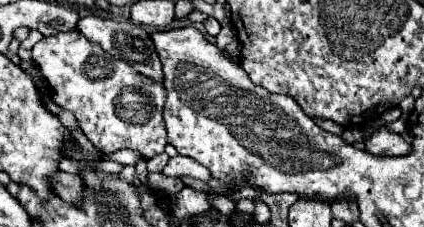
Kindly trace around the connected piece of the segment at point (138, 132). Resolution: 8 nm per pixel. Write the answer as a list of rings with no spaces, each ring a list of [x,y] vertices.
[[[77,29],[43,37],[33,47],[33,61],[47,79],[55,105],[77,117],[81,131],[97,149],[105,153],[133,149],[147,159],[163,153],[167,145],[163,121],[167,93],[163,83],[153,81],[151,77],[137,73],[125,61],[111,57]]]

